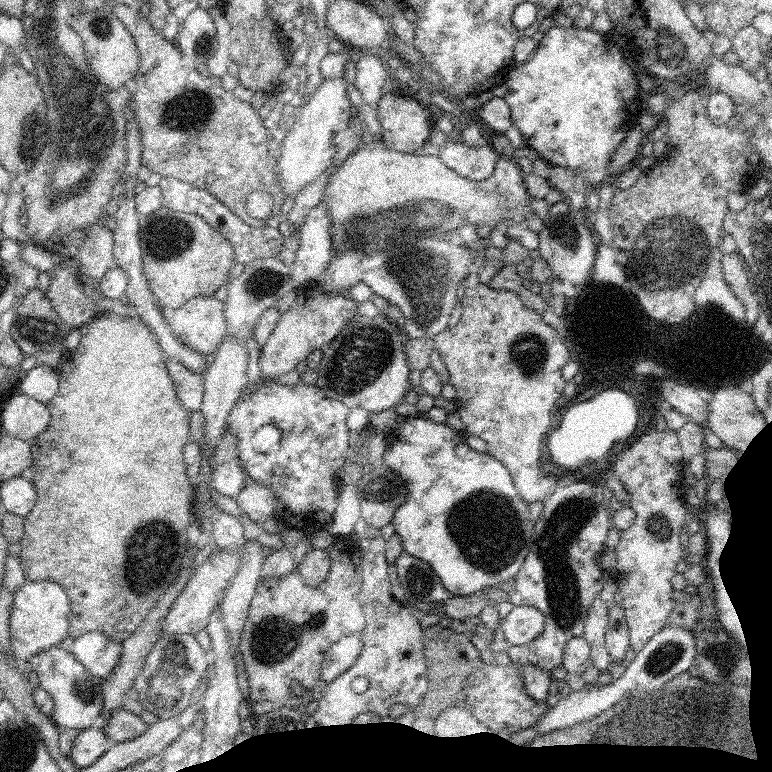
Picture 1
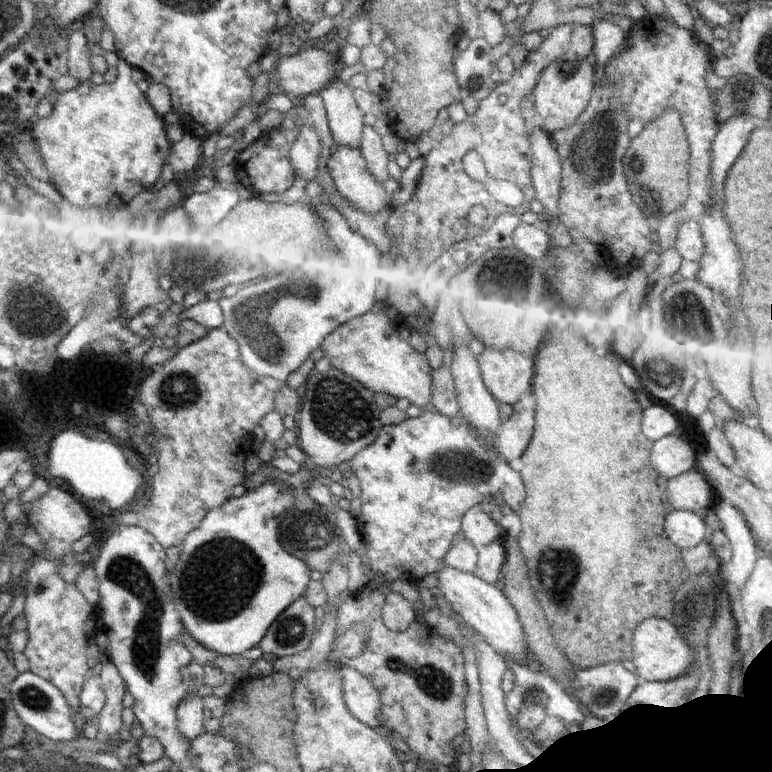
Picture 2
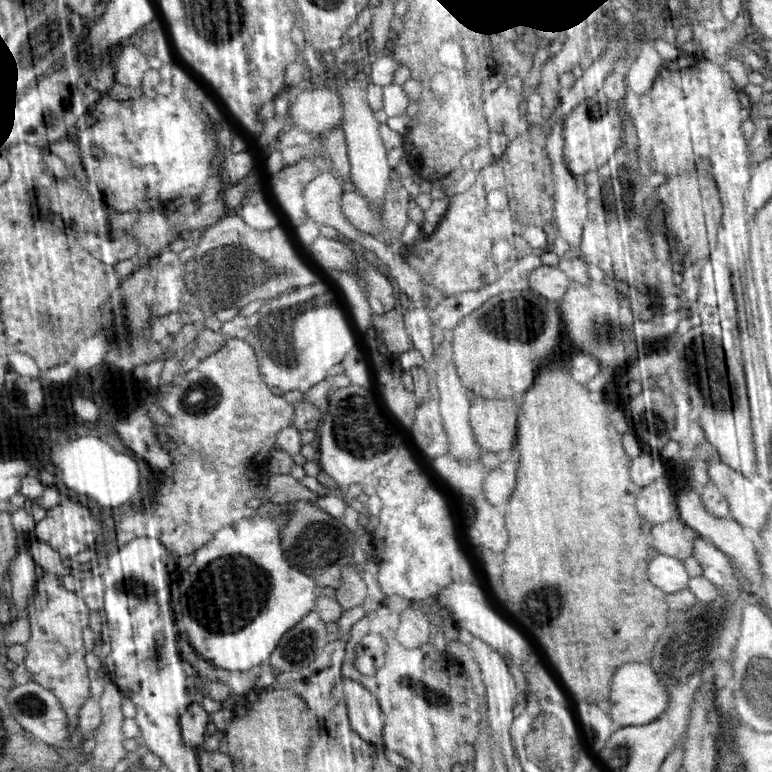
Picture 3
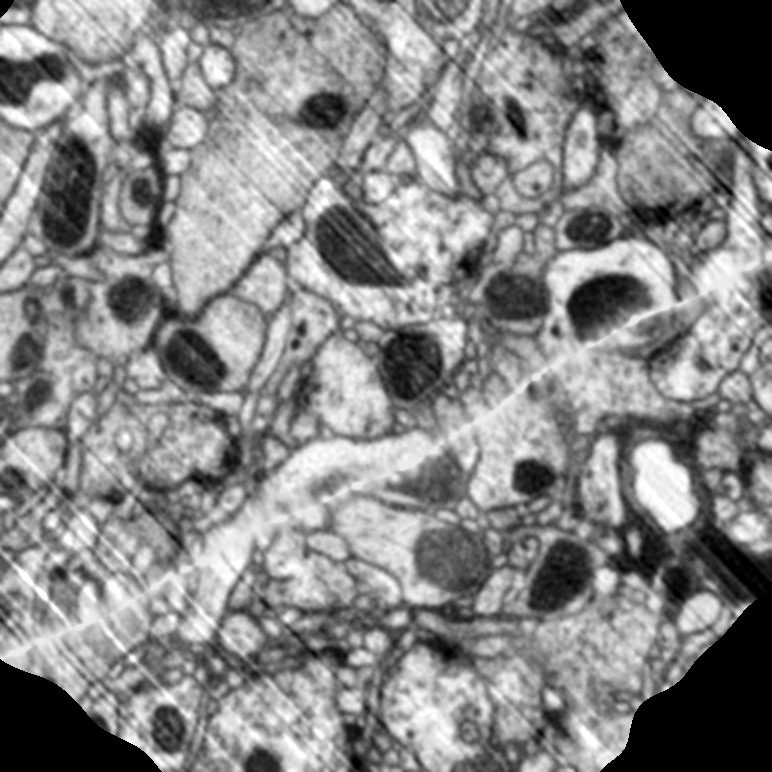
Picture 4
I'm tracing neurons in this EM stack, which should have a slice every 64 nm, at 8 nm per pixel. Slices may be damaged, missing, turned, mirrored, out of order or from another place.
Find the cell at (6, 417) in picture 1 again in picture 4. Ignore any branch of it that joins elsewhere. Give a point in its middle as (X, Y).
(186, 128)

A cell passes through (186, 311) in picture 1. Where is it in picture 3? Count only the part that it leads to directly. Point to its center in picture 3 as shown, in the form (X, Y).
(495, 421)

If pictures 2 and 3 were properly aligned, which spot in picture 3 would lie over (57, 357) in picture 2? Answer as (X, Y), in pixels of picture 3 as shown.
(76, 364)

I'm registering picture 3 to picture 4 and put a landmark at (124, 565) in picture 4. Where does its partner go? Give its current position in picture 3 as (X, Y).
(447, 114)

